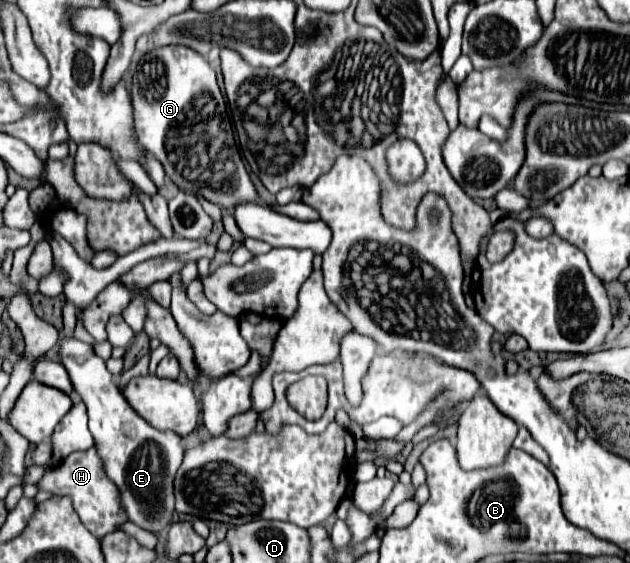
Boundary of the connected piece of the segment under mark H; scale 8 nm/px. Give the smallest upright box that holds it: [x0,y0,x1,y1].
[36,450,126,538]

